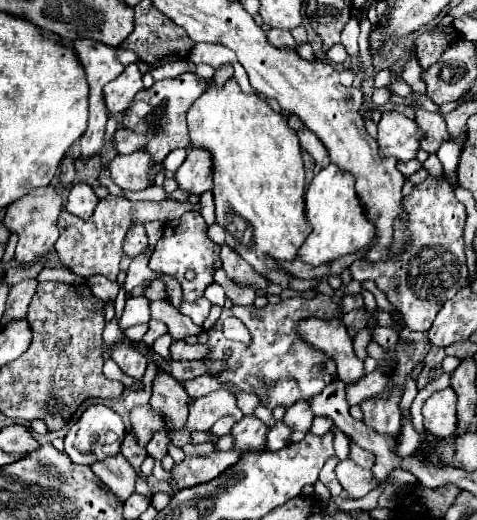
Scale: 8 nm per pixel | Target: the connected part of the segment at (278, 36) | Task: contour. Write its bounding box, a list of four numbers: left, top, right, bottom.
[267,29,296,50]

